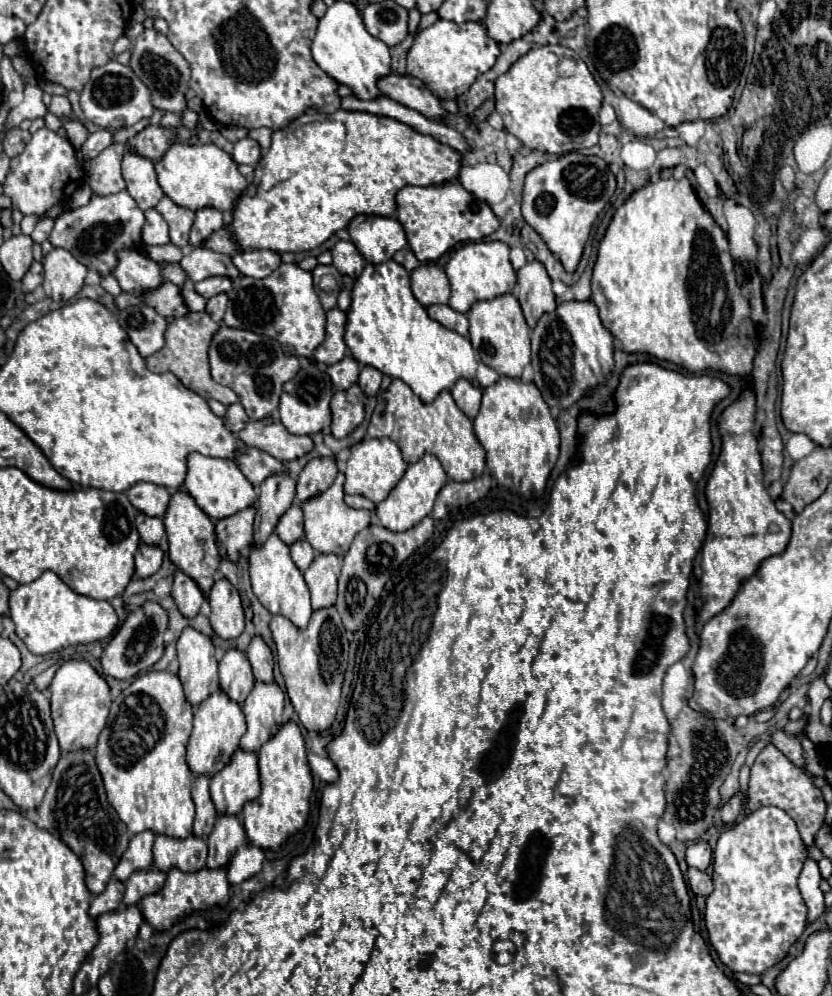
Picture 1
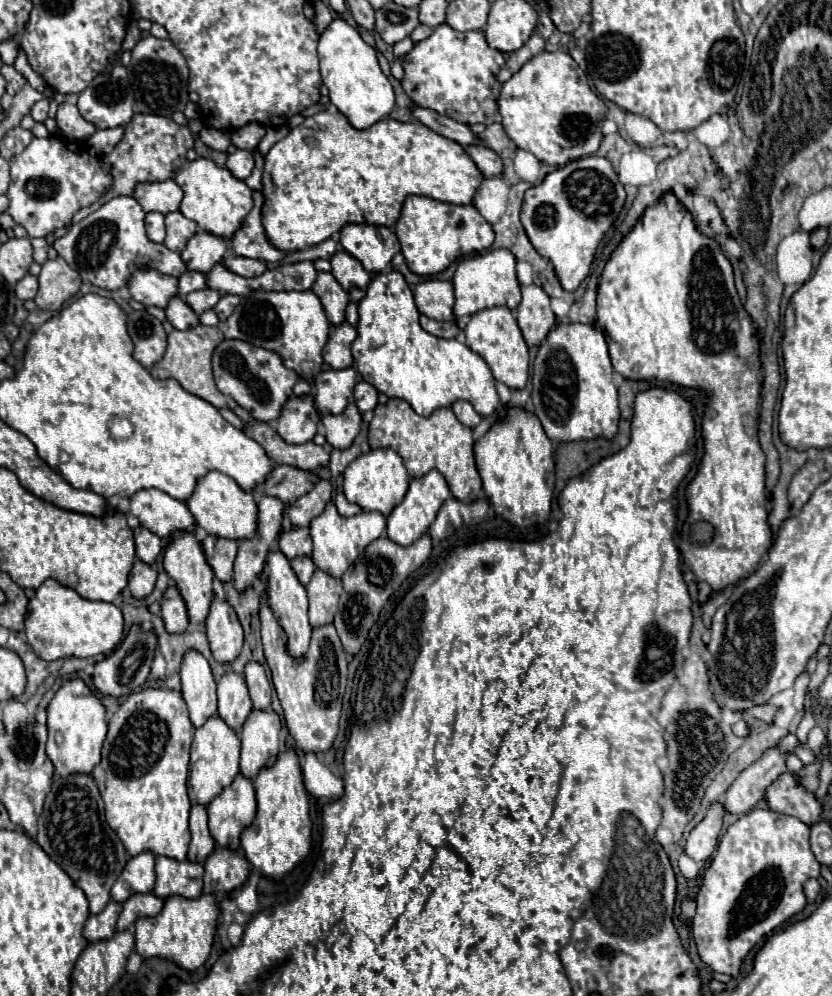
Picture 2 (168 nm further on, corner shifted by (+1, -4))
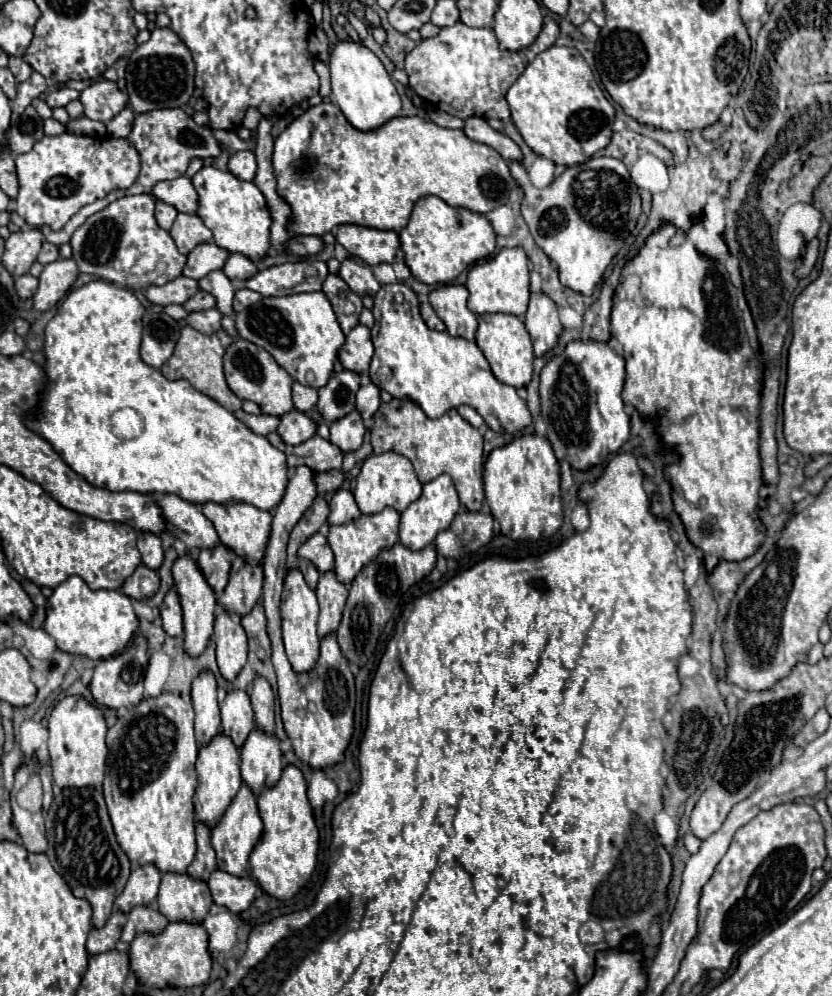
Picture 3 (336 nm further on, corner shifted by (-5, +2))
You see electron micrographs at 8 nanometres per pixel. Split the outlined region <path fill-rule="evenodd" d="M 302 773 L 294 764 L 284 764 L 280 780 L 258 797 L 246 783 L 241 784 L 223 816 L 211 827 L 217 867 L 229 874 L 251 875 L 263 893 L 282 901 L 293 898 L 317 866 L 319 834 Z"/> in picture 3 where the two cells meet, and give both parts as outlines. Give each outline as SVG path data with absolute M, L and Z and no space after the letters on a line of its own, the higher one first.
M284 764L280 780L257 797L263 832L249 857L249 875L263 893L282 901L293 898L309 882L317 866L319 834L302 773L294 764Z
M243 783L223 816L211 827L211 843L216 851L217 867L229 874L249 875L249 857L262 832L263 823L258 810L257 797L250 787Z

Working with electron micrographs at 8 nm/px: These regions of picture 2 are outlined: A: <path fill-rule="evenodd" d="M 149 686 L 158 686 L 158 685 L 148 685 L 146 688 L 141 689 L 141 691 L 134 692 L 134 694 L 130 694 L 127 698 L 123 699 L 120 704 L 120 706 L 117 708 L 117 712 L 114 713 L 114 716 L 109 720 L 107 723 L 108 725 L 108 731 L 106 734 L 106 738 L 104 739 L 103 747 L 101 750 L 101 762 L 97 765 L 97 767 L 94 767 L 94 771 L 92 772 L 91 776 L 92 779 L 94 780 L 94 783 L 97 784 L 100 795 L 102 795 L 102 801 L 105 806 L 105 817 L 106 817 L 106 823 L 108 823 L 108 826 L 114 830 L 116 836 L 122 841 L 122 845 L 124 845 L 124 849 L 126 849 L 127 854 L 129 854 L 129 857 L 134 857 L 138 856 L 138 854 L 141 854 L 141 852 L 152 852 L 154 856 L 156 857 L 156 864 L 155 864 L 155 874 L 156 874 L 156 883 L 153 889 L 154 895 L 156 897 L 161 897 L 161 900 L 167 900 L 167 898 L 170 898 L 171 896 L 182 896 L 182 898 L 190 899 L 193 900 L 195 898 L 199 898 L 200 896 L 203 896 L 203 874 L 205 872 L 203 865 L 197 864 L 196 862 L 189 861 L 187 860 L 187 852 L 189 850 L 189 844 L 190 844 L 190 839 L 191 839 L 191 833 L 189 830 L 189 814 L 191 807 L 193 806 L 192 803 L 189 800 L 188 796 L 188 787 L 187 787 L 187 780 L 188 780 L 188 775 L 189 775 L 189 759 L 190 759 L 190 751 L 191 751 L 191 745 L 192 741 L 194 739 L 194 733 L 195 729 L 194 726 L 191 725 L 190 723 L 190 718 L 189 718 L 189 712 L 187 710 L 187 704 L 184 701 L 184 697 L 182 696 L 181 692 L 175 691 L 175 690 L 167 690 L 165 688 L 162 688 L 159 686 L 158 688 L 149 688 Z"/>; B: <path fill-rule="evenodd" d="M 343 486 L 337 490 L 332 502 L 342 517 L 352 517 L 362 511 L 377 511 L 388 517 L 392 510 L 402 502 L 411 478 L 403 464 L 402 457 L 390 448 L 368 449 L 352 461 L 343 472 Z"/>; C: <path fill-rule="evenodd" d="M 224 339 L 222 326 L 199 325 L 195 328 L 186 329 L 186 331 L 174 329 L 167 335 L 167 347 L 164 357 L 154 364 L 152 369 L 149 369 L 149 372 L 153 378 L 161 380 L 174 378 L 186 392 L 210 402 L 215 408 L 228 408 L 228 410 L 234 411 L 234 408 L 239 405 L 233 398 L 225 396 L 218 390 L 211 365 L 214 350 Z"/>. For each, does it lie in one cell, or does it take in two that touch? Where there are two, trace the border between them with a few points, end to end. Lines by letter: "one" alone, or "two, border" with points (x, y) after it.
A: two, border (156, 857), (163, 855), (178, 860), (186, 860)
B: two, border (341, 488), (343, 495), (363, 510)
C: one

